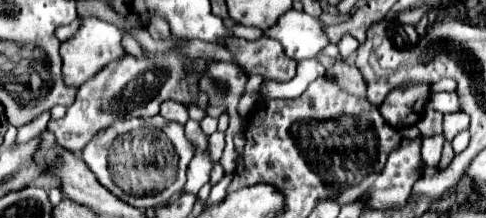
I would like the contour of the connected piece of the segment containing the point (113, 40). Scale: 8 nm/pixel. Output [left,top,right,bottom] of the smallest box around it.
[60,17,132,87]

